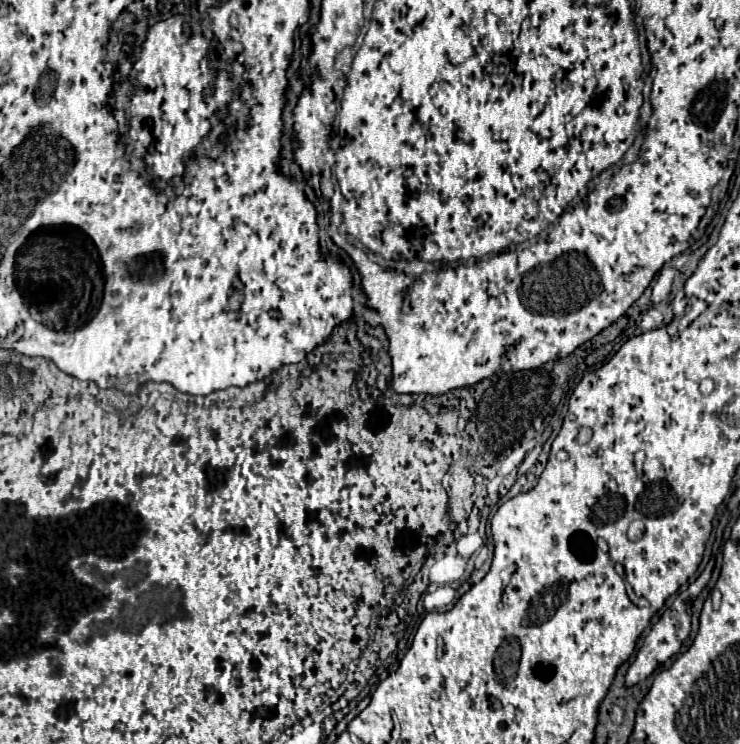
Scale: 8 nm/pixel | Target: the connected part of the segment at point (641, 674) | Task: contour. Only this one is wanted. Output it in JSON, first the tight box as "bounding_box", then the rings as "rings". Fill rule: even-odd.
{"bounding_box":[626,558,715,686],"rings":[[[712,558],[702,574],[700,574],[684,592],[680,592],[680,594],[676,596],[674,604],[672,604],[672,606],[660,616],[660,620],[652,626],[650,634],[646,636],[642,648],[640,648],[638,654],[636,654],[636,660],[630,664],[630,668],[628,668],[628,672],[626,672],[626,682],[628,682],[628,686],[634,686],[634,684],[646,680],[660,664],[664,664],[670,656],[674,656],[674,654],[680,650],[682,642],[684,642],[684,640],[688,638],[688,634],[690,634],[690,604],[692,604],[692,600],[702,592],[706,584],[708,584],[715,566],[714,564],[715,559]]]}

